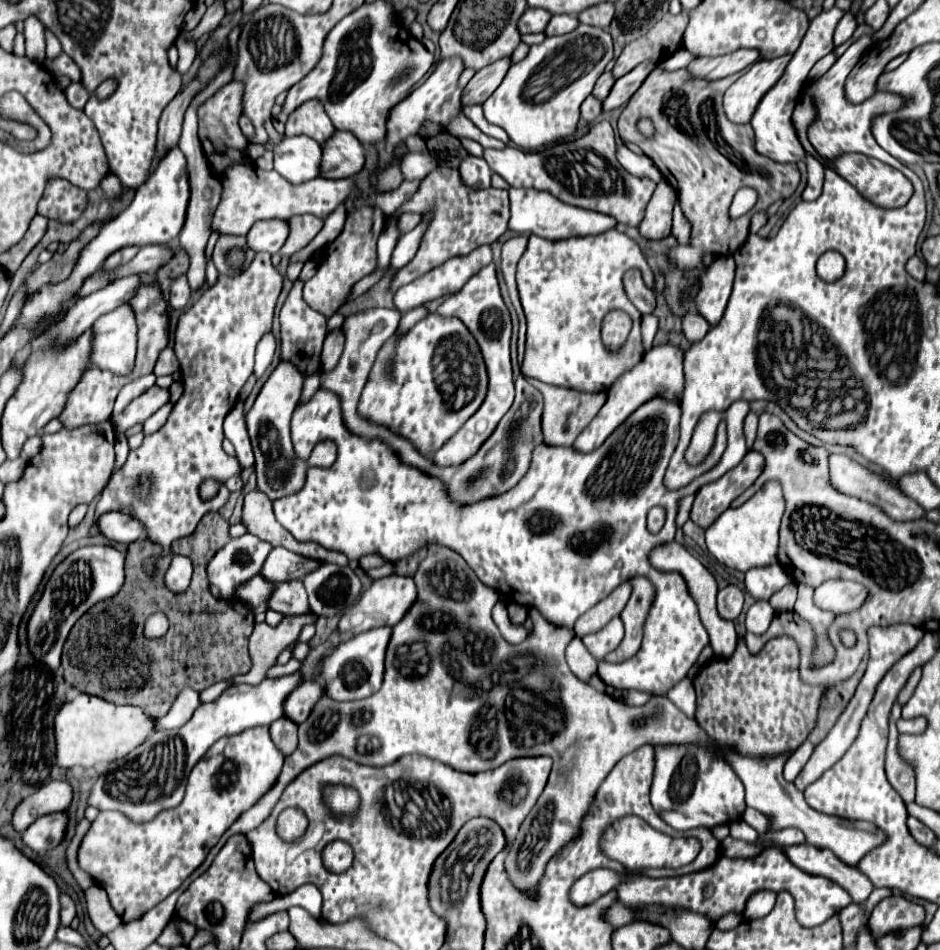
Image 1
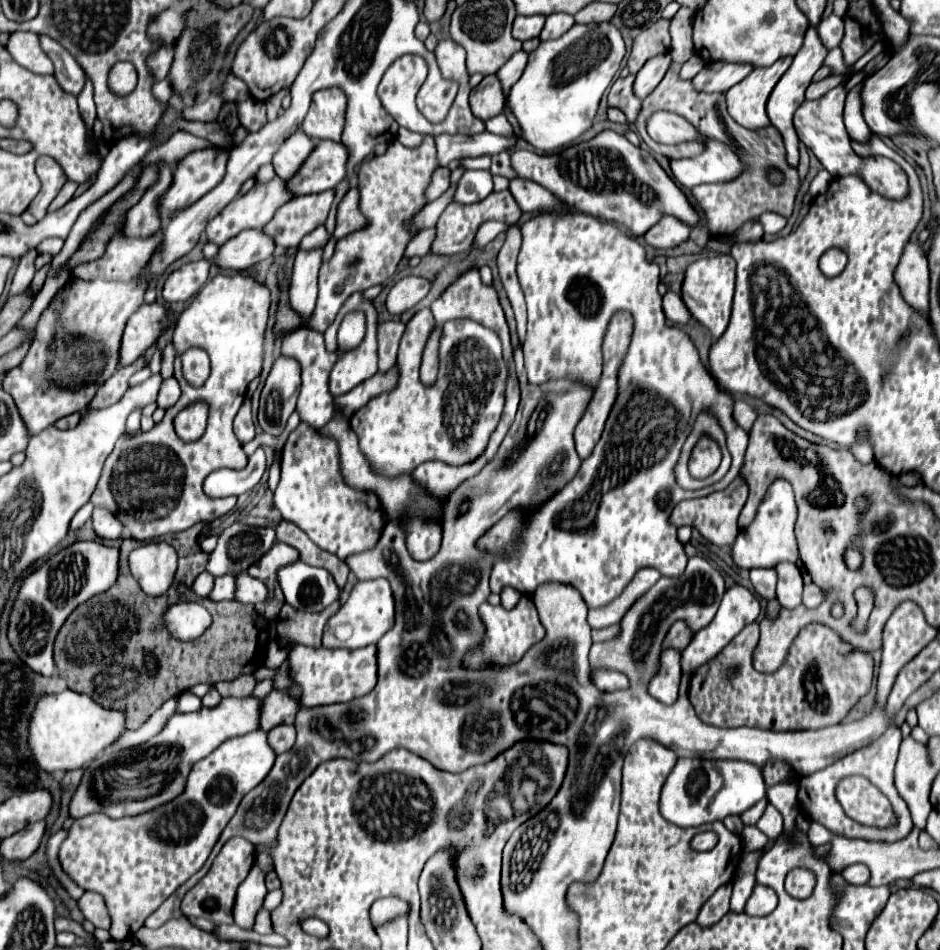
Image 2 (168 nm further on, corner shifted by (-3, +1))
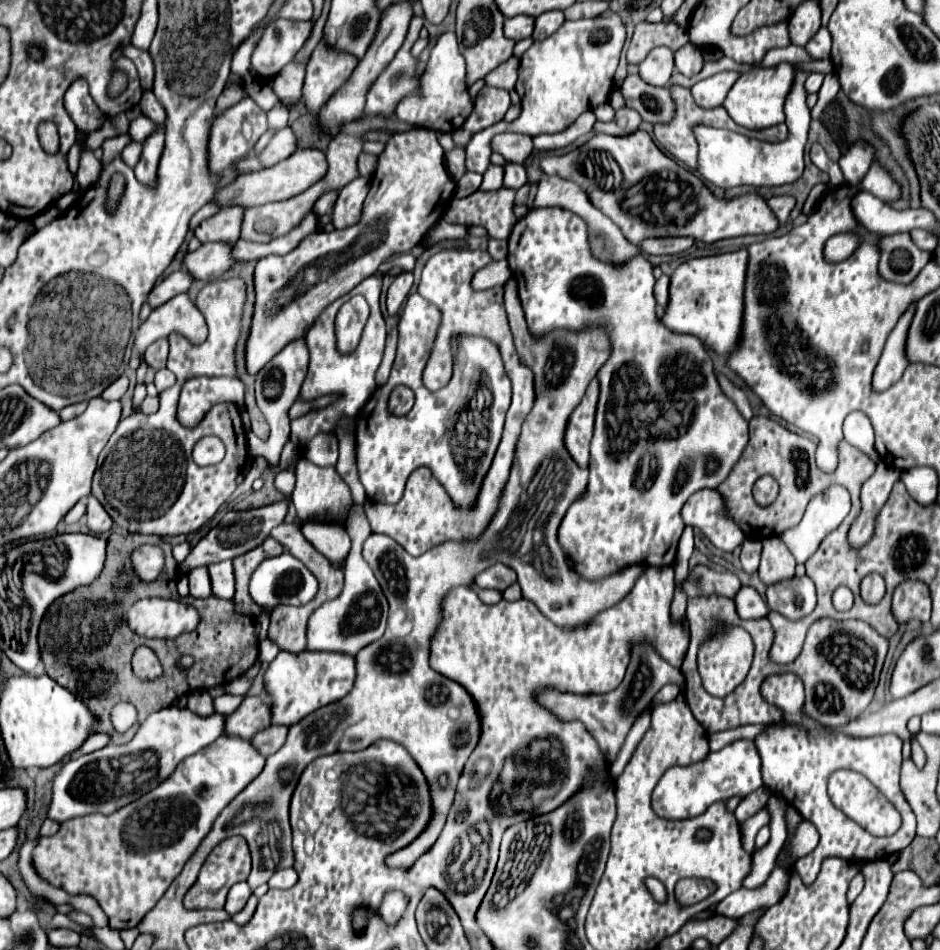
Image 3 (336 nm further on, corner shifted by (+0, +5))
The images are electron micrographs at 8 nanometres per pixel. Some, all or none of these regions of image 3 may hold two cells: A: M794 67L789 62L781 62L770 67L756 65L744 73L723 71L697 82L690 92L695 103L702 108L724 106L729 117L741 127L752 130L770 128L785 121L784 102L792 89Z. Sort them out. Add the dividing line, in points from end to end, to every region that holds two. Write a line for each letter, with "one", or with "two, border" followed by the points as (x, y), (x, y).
A: two, border (740, 73), (726, 93), (722, 104)

